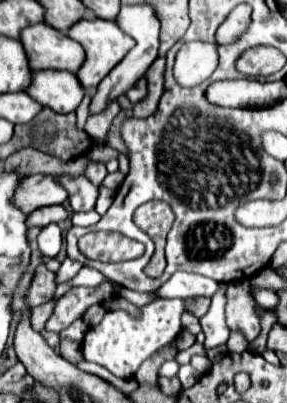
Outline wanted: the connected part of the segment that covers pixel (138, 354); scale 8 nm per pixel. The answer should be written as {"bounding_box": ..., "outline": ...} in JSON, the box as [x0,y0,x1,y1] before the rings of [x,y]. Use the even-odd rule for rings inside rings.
{"bounding_box":[81,299,185,379],"outline":[[[161,299],[141,309],[141,317],[131,317],[125,311],[107,311],[97,327],[91,327],[81,343],[85,361],[97,363],[111,371],[115,377],[129,379],[137,373],[139,365],[149,359],[163,345],[171,343],[181,331],[181,313],[185,311],[183,299]]]}

